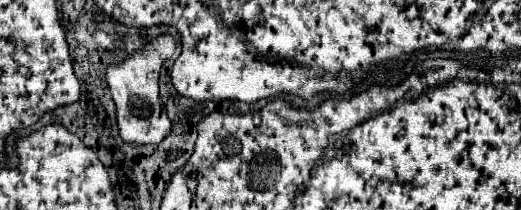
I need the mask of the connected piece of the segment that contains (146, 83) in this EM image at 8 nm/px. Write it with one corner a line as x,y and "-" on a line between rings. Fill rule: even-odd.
163,33
147,41
137,53
127,57
123,63
107,65
107,83
111,89
113,103
117,107
119,137
131,145
159,145
171,133
171,121
163,111
159,97
159,71
163,61
175,53
177,41
173,35

